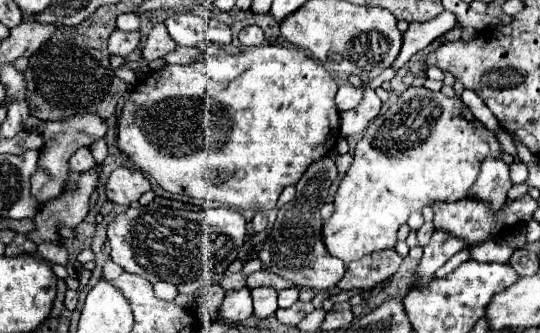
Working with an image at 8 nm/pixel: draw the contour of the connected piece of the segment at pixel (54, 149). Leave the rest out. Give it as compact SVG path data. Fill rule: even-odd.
M72 116L72 120L62 120L62 122L46 122L44 126L44 140L46 146L40 152L40 168L36 172L36 176L32 176L32 196L36 200L50 200L50 198L58 198L58 194L62 192L64 182L68 180L68 158L72 156L72 150L80 148L80 146L90 146L94 140L102 138L106 134L106 122L100 120L98 116Z

